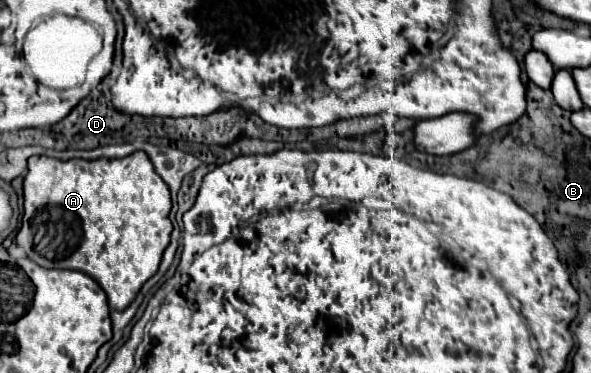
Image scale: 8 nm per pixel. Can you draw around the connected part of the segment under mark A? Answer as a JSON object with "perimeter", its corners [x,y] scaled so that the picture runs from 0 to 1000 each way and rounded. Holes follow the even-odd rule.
{"perimeter":[[[230,405],[206,426],[118,426],[102,432],[88,421],[51,421],[47,469],[41,475],[41,582],[27,630],[27,651],[47,689],[78,721],[125,721],[149,732],[173,764],[183,791],[186,828],[213,828],[237,769],[267,727],[274,678],[288,651],[291,598],[284,571],[291,560],[288,507],[264,469],[250,416]],[[122,598],[146,598],[122,619]]]}

